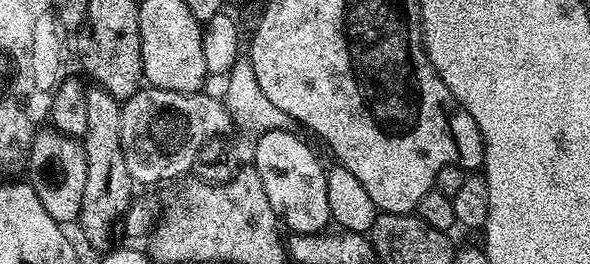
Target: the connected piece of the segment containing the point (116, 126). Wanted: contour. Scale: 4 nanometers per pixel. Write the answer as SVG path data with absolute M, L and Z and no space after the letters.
M99 88L88 90L86 96L87 125L86 132L82 137L86 160L86 186L82 194L82 206L78 227L84 233L84 238L92 246L107 247L112 238L112 221L119 219L125 213L126 207L133 201L132 189L134 183L131 176L126 172L126 156L122 156L122 116L120 115L121 103L110 92Z

